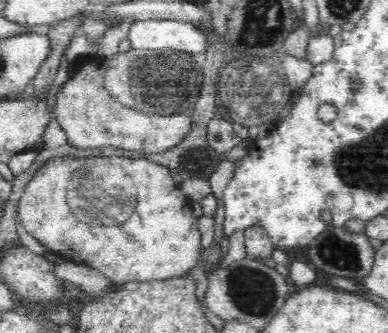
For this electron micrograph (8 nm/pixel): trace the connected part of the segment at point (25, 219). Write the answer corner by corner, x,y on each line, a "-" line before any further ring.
57,155
46,160
41,167
34,171
33,178
23,188
23,194
18,203
18,220
25,230
39,240
49,251
59,254
63,259
75,264
87,265
103,273
111,282
123,285
126,282
147,282
167,280
181,277
197,264
201,258
201,233
198,229
198,218
193,216
193,202
173,181
166,166
155,164
146,158
132,158
124,156
95,156
93,158
75,158
72,155

